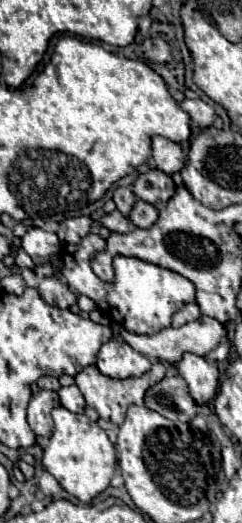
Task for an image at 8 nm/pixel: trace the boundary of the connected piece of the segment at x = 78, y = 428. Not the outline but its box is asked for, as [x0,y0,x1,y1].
[44,407,116,503]

